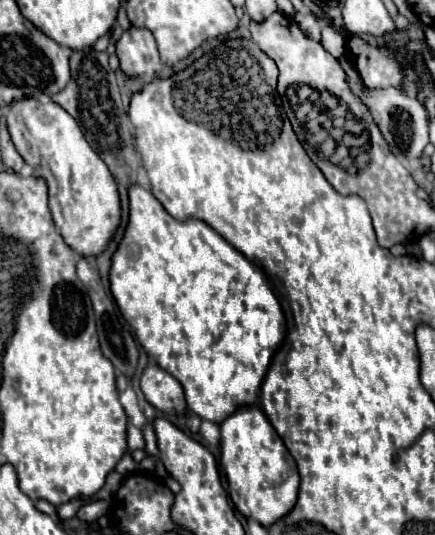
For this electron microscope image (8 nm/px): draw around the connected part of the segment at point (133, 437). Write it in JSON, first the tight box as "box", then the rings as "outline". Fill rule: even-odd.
{"box":[127,425,145,453],"outline":[[[128,425],[127,429],[127,443],[128,443],[128,453],[133,452],[134,450],[137,449],[143,449],[145,446],[145,440],[142,434],[141,429],[133,426],[133,425]]]}

